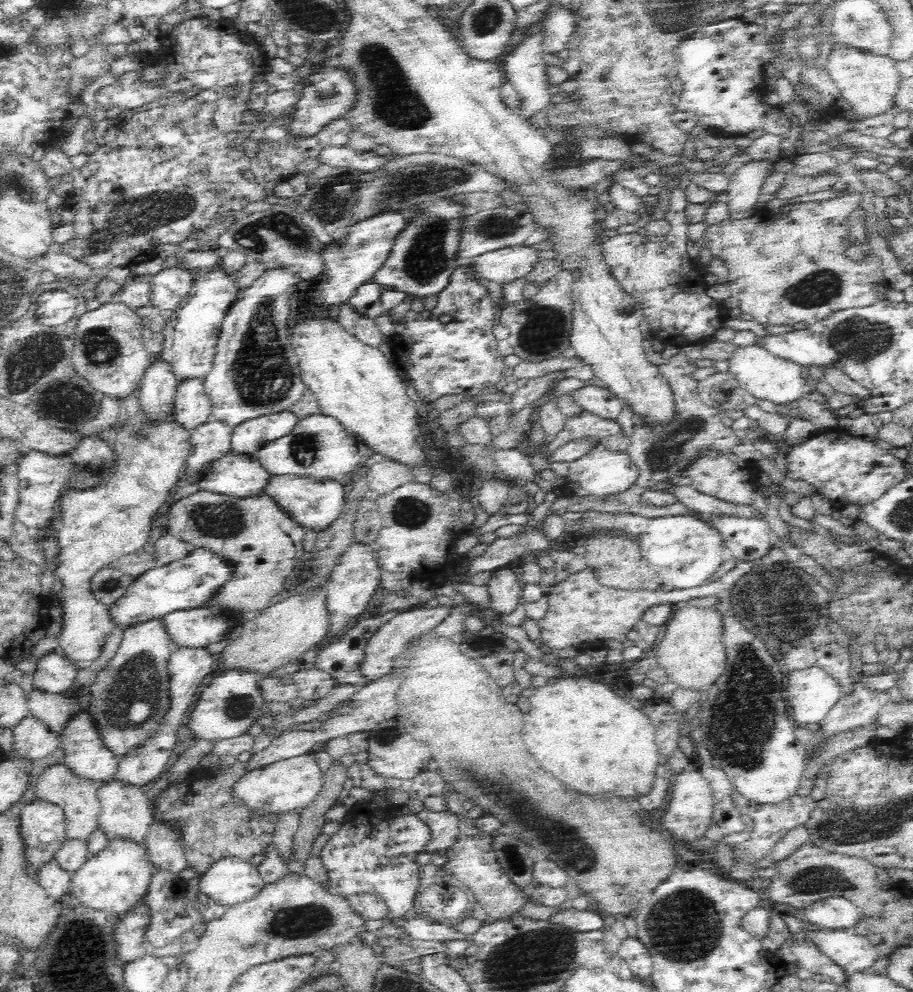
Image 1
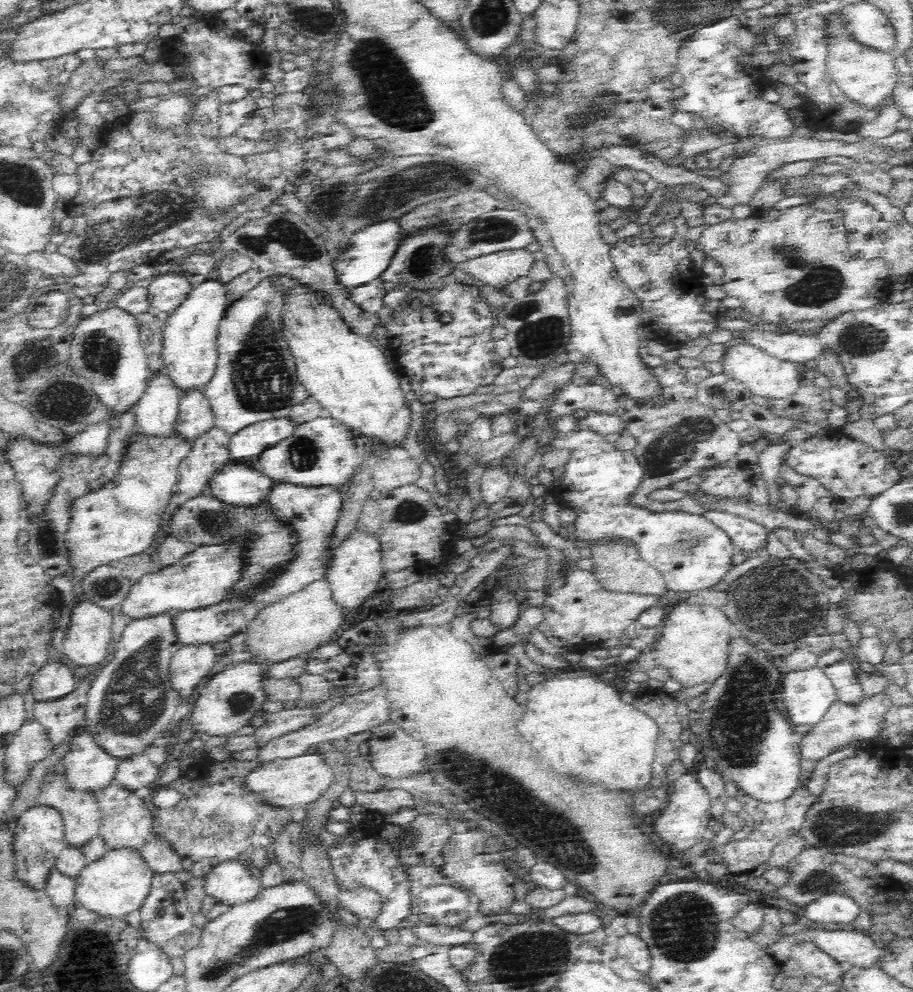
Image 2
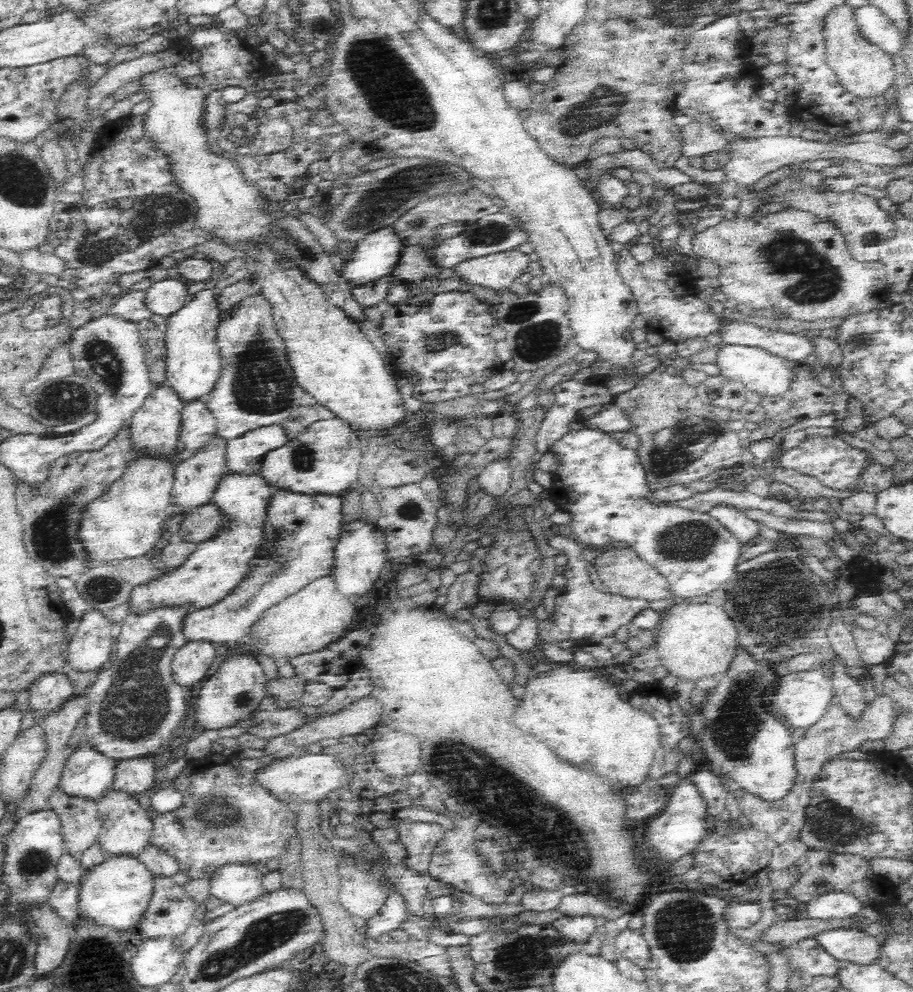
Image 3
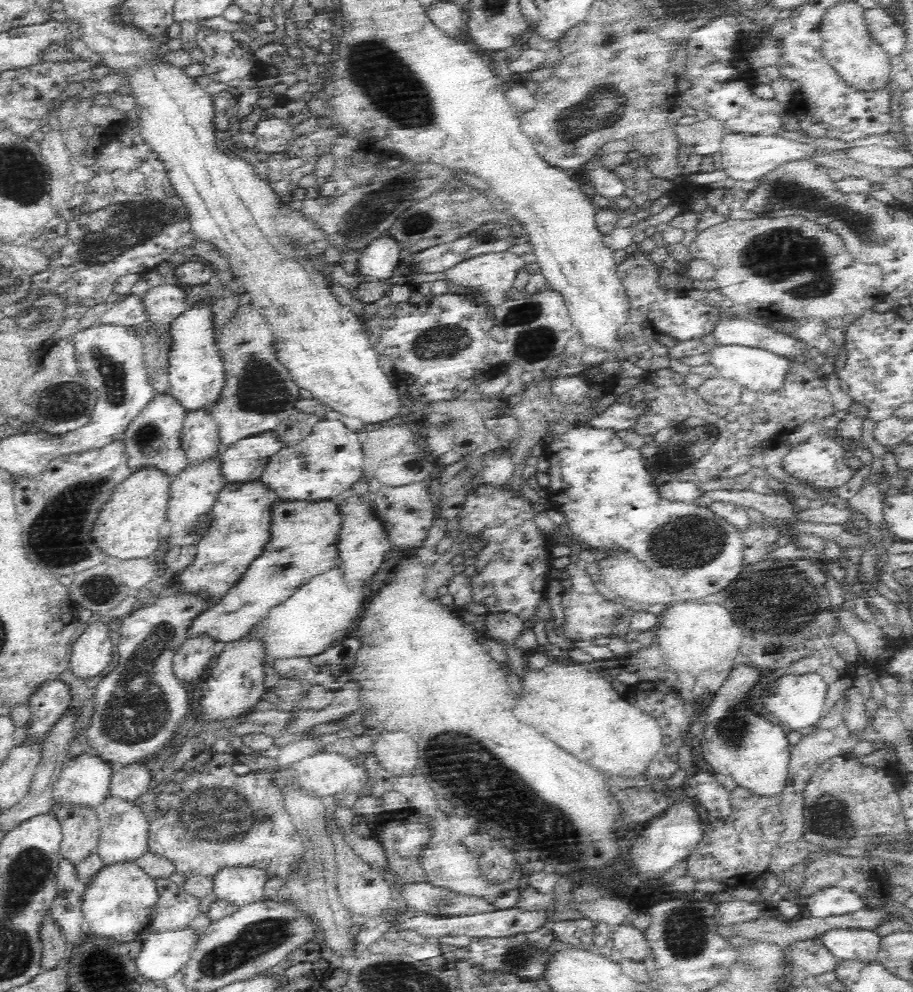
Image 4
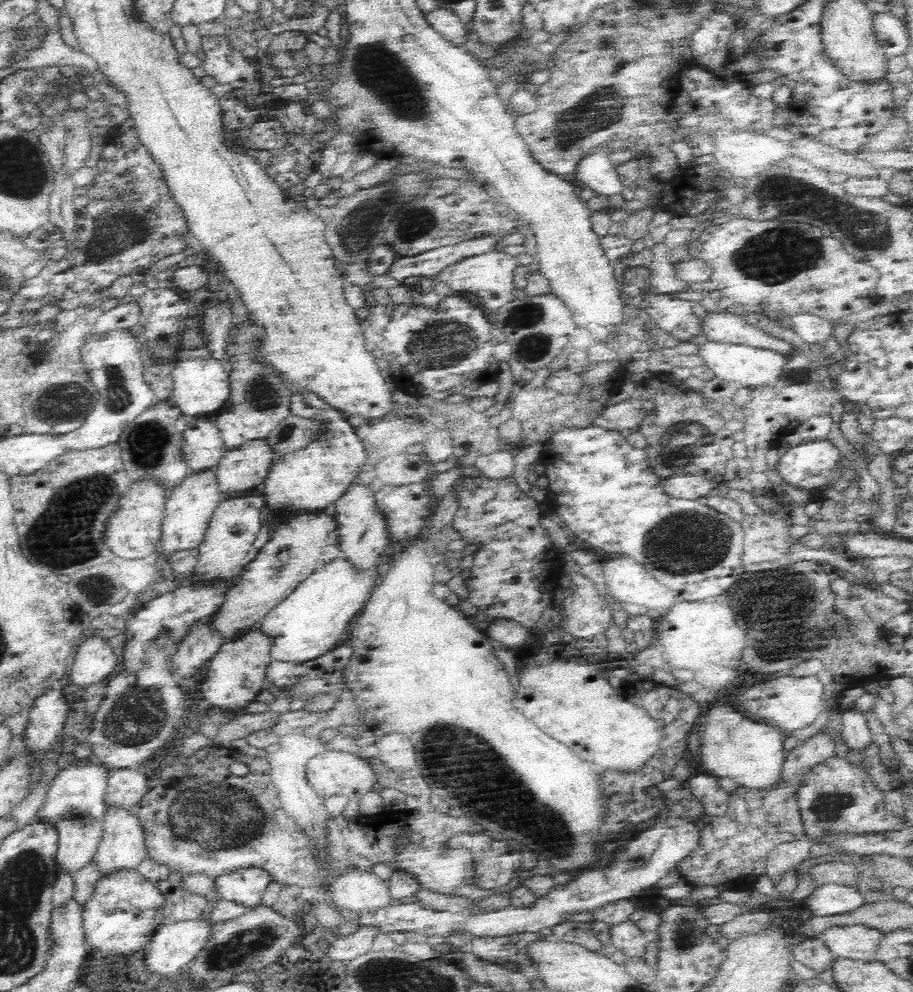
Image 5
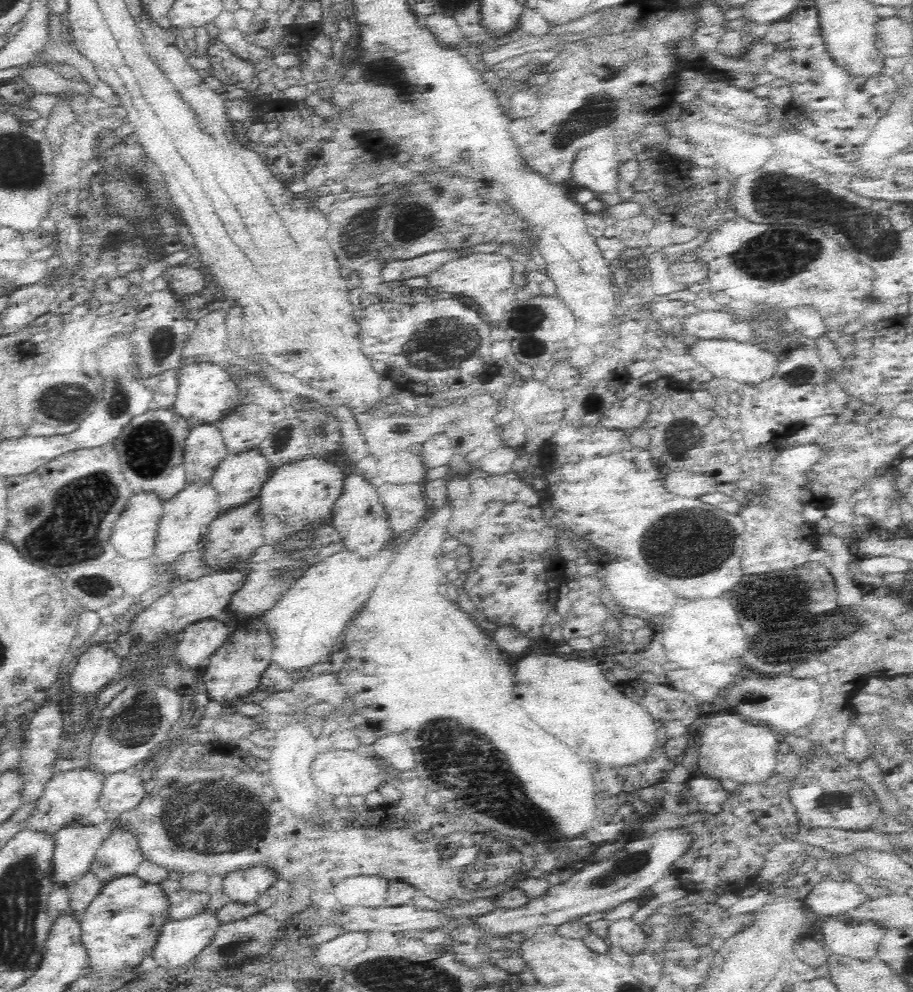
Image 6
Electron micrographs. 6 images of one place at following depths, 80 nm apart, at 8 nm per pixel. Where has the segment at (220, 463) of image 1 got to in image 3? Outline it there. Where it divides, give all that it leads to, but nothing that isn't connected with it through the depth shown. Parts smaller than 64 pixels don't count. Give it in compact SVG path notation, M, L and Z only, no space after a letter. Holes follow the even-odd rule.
M227 472L227 475L220 480L216 491L212 498L212 504L224 518L220 530L214 536L202 542L197 542L196 550L188 556L188 560L180 568L169 569L168 572L155 580L133 587L128 600L130 612L139 613L157 605L179 605L184 603L190 603L196 609L209 607L220 602L247 575L256 556L260 554L260 548L262 548L268 538L268 506L272 501L272 496L275 496L279 491L277 488L271 487L261 474L256 476L238 476L232 472Z

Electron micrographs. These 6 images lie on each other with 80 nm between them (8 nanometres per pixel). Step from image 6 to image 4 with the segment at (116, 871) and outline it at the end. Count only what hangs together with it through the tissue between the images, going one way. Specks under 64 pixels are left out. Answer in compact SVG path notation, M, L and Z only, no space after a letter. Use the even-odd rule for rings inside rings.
M108 796L102 802L102 806L96 808L96 812L101 824L101 836L95 852L100 857L100 863L104 864L104 867L135 864L136 860L143 858L149 852L149 824L140 808L134 806L132 802Z

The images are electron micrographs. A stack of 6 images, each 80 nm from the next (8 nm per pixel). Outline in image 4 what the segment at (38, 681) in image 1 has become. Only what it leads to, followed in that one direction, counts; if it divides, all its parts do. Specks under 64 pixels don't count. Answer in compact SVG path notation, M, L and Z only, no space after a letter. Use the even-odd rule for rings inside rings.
M52 680L40 686L31 696L28 707L23 713L28 726L27 740L43 745L58 724L58 720L67 713L70 703L69 686L61 680Z

